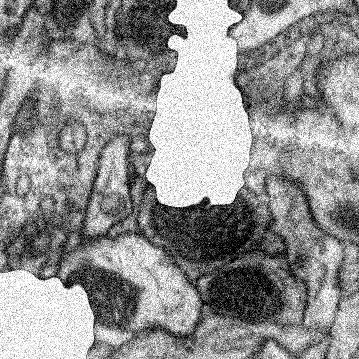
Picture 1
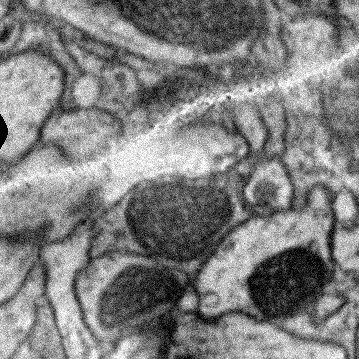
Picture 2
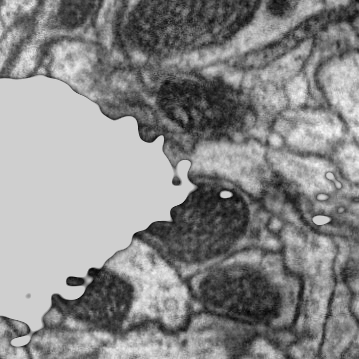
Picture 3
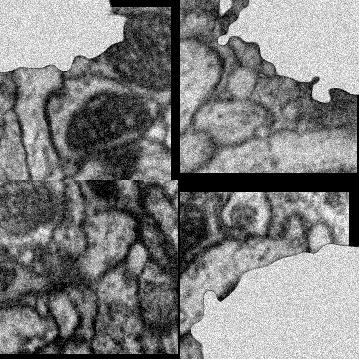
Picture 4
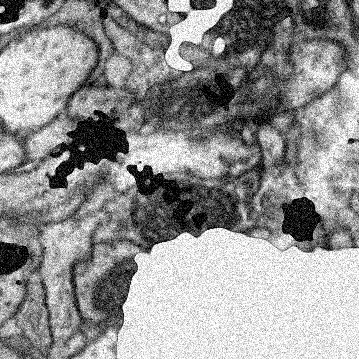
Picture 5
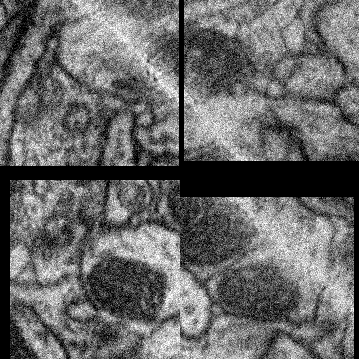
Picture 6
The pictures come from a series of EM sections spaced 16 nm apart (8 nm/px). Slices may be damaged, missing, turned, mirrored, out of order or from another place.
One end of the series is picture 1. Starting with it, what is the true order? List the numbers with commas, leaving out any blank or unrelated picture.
1, 6, 3, 5, 4, 2

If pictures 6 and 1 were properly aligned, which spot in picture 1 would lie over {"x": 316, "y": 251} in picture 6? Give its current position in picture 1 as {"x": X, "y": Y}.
{"x": 326, "y": 270}

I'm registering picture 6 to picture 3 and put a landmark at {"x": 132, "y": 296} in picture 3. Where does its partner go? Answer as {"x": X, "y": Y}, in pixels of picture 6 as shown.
{"x": 165, "y": 286}

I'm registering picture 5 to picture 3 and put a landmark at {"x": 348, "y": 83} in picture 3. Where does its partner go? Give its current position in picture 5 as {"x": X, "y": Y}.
{"x": 64, "y": 60}

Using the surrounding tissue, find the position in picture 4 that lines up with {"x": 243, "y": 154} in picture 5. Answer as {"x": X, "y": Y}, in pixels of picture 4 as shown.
{"x": 39, "y": 330}

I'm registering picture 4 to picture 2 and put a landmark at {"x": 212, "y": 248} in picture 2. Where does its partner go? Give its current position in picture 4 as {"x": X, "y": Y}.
{"x": 184, "y": 266}

